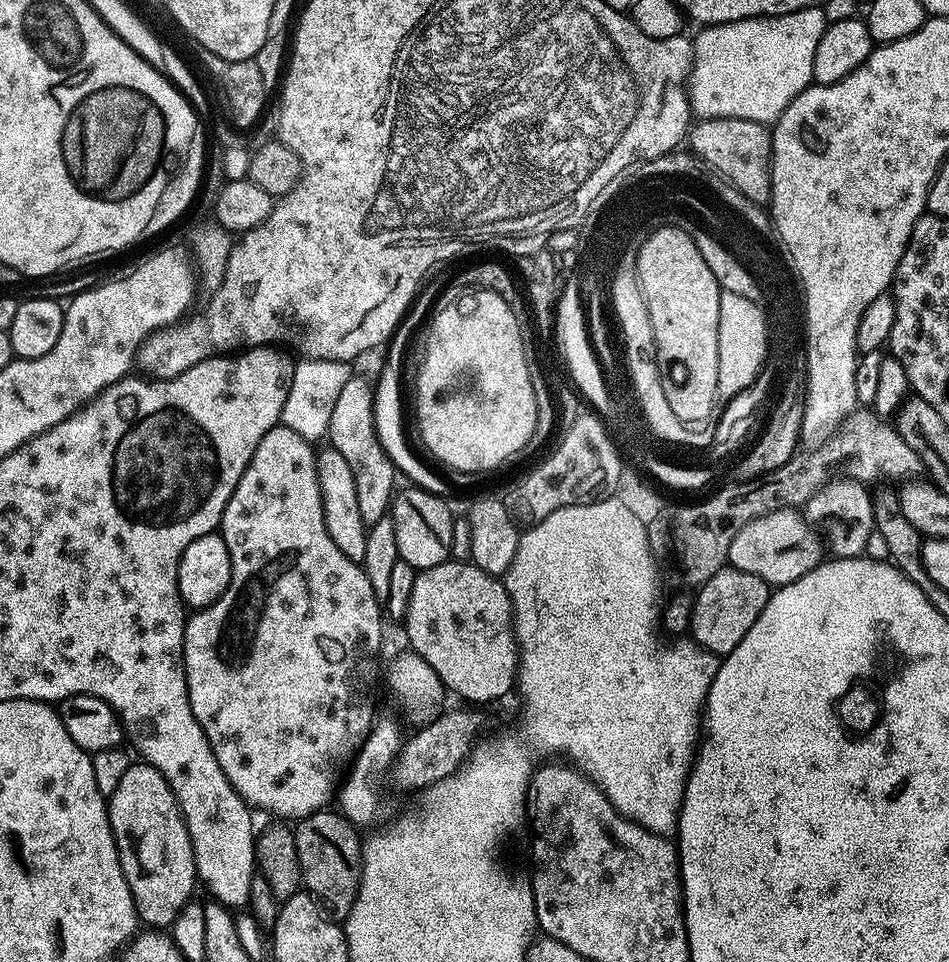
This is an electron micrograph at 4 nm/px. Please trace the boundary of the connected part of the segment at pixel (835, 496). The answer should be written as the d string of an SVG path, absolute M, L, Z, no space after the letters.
M834 478L810 497L803 506L802 515L807 524L820 531L819 539L827 551L829 548L833 552L833 557L845 560L851 556L863 556L870 534L876 530L873 499L873 493L865 485L847 478Z

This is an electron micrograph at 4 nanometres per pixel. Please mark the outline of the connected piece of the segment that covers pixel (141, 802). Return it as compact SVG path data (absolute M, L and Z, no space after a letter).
M133 762L130 770L118 781L112 796L107 797L108 821L116 839L118 858L122 866L122 874L130 886L130 894L134 898L136 915L144 920L149 929L164 930L178 918L178 914L193 899L192 891L198 888L194 850L190 842L188 827L180 812L178 802L166 782L166 778L158 769L147 762Z

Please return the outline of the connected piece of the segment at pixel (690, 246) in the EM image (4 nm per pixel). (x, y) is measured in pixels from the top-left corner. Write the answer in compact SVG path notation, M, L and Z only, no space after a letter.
M661 227L652 228L644 239L636 258L637 278L654 330L656 365L670 410L685 424L696 426L717 411L719 282L686 230Z

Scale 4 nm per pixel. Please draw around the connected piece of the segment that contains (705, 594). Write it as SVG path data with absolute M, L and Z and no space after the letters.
M725 566L714 578L699 585L697 592L700 593L695 593L691 609L691 639L705 652L727 654L746 638L746 630L758 622L758 614L764 612L770 595L770 585L758 578L758 574Z

